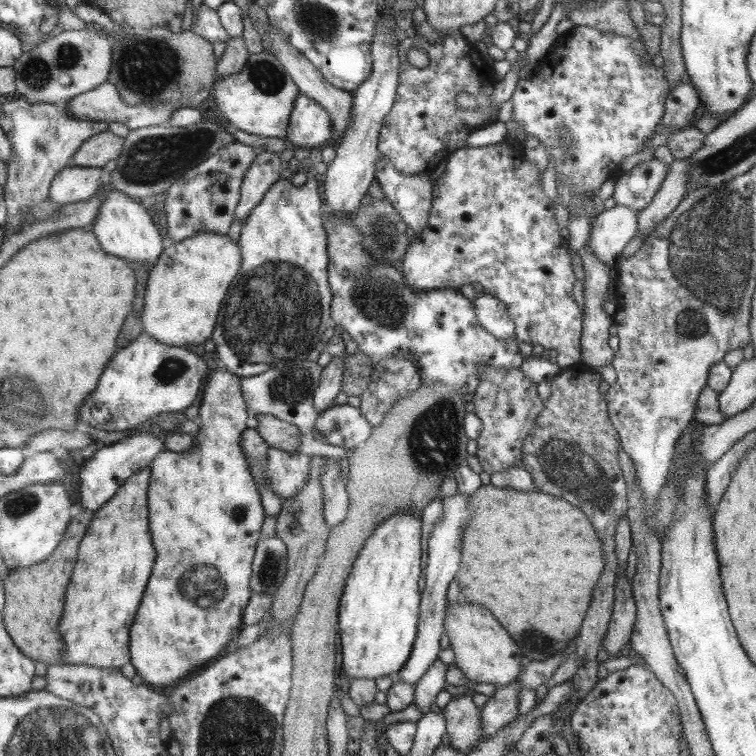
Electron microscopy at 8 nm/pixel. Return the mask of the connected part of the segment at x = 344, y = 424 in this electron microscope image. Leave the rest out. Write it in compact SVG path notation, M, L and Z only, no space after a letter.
M347 403L333 404L318 413L311 437L345 449L353 449L361 447L370 437L371 431L372 426L358 408Z

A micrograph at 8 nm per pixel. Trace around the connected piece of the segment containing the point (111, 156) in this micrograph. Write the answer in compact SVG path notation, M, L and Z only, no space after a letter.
M108 130L92 136L77 151L71 166L102 168L108 160L116 160L121 154L123 137L111 134Z

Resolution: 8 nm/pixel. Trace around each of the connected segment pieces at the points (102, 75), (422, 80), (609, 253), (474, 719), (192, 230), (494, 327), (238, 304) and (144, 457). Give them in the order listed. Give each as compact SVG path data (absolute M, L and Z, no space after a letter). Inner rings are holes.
M68 30L37 45L12 66L16 70L16 90L29 102L66 104L73 97L95 90L108 78L111 44L97 31Z
M458 29L452 30L450 34L430 45L416 33L399 42L399 74L396 97L390 111L383 117L383 124L378 132L377 150L394 169L404 175L416 175L431 172L443 158L451 156L454 150L465 145L468 134L477 128L485 127L487 124L497 120L497 110L492 110L491 96L494 92L493 76L491 68L485 64L485 60L479 56L479 52L469 46ZM410 48L422 49L430 59L424 68L413 67L407 62L405 54ZM459 92L471 94L476 97L476 104L479 108L463 108L455 103L455 96Z
M614 205L605 209L592 222L587 248L605 266L613 267L623 248L638 232L638 210L633 207Z
M453 696L442 708L442 715L445 720L449 746L455 751L467 755L475 748L475 742L479 741L479 733L481 733L480 710L471 701L471 697Z
M238 141L230 142L173 182L167 188L163 201L167 241L181 242L200 232L227 234L229 224L234 219L243 177L255 160L256 153L257 150L251 146Z
M480 292L473 294L473 302L476 303L476 319L489 334L501 340L515 337L511 317L497 298Z
M316 177L307 178L301 188L295 188L289 181L279 179L264 192L259 204L241 222L237 243L243 262L226 294L210 338L225 370L237 377L253 377L283 367L293 359L305 358L310 350L320 346L321 333L334 326L331 320L332 291L327 286L328 236L321 228L321 202L316 180Z
M149 432L101 446L91 458L87 459L79 471L79 490L83 508L97 512L101 505L115 496L116 490L124 481L127 481L139 469L149 466L158 453L165 449L164 435L155 436Z

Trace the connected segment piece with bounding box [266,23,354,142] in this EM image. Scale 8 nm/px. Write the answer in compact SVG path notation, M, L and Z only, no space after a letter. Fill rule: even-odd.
M268 23L268 32L266 33L267 40L269 40L267 46L271 49L271 54L277 57L281 66L284 66L284 69L292 77L292 81L296 83L296 86L299 89L299 94L311 98L327 111L329 117L331 117L333 142L340 140L349 124L350 117L352 117L352 102L354 99L352 93L339 90L337 87L334 87L332 83L327 82L320 71L317 70L317 67L314 67L304 55L296 52L296 50L293 49L292 44L289 44L289 40L285 39L283 34L278 34L276 28L272 28L270 23Z

